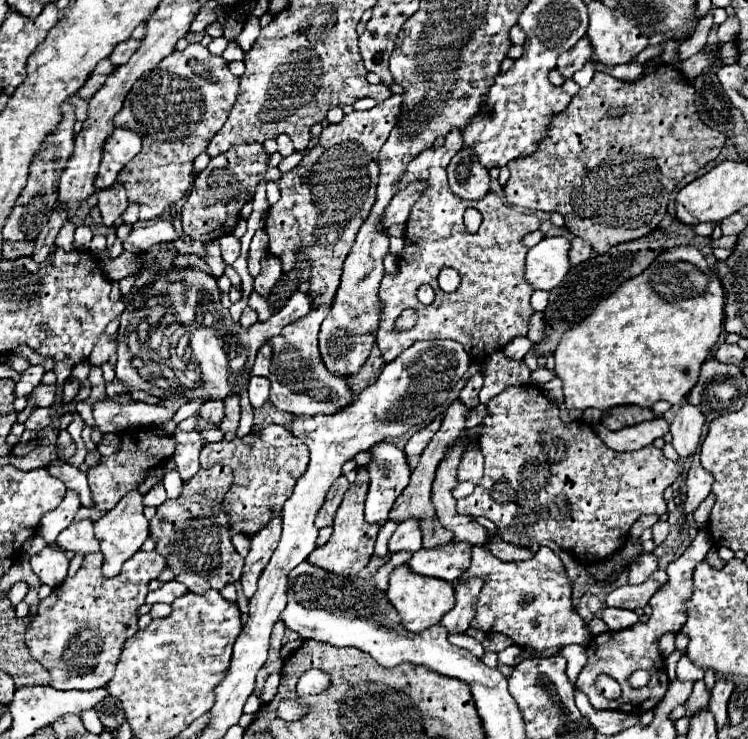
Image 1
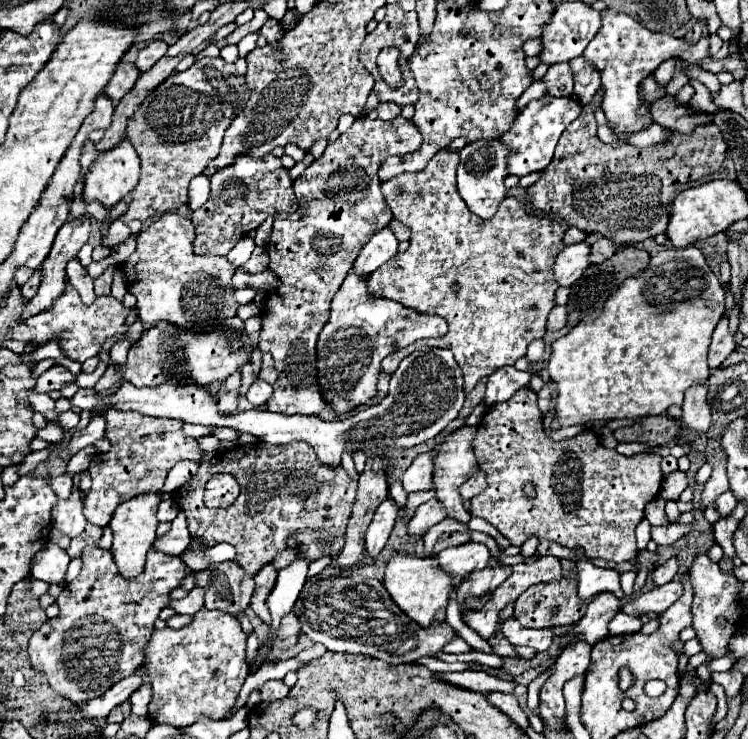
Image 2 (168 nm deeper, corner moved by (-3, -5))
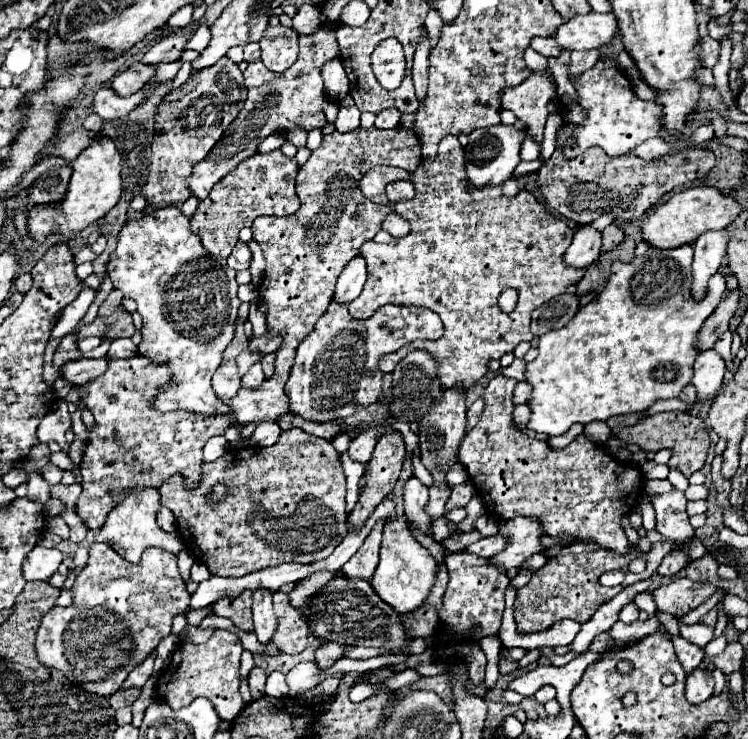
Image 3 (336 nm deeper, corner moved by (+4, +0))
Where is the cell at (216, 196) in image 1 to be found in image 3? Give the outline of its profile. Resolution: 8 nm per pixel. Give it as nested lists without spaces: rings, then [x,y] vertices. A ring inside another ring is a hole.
[[[281,150],[269,154],[253,154],[237,170],[227,174],[205,198],[199,202],[195,216],[191,218],[191,230],[201,238],[205,250],[213,256],[227,258],[233,246],[239,242],[239,230],[253,224],[259,216],[291,216],[299,210],[299,198],[295,194],[295,176],[299,164],[295,158],[287,158]]]

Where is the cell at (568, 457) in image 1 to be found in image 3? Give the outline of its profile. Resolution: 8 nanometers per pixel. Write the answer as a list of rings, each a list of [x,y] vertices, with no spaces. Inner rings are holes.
[[[501,374],[489,380],[483,394],[483,414],[459,448],[459,462],[483,498],[487,514],[499,520],[533,516],[543,522],[549,536],[561,538],[561,544],[569,544],[577,538],[593,540],[599,546],[625,554],[629,540],[619,520],[627,516],[639,500],[639,468],[619,464],[607,456],[603,446],[593,444],[585,436],[577,436],[565,450],[553,450],[547,442],[519,432],[511,416],[515,408],[511,402],[515,386],[515,378]]]

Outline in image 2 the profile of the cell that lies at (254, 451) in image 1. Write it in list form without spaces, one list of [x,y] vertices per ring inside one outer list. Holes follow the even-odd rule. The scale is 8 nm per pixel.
[[[260,441],[250,449],[234,447],[202,463],[198,473],[184,483],[174,497],[180,509],[186,511],[190,535],[200,535],[208,547],[222,541],[232,543],[236,547],[234,561],[254,577],[264,563],[274,563],[276,569],[280,569],[292,561],[292,547],[286,545],[286,539],[296,539],[312,561],[322,555],[334,557],[344,545],[356,481],[352,481],[342,467],[332,471],[322,465],[322,473],[318,475],[316,467],[320,467],[316,453],[306,443],[268,445]],[[216,473],[230,473],[240,483],[238,499],[226,509],[208,509],[200,499],[200,487],[204,488]]]

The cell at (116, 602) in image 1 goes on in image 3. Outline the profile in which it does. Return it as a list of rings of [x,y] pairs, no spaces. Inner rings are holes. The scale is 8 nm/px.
[[[91,544],[89,562],[75,578],[73,592],[75,600],[69,608],[53,608],[41,620],[37,658],[99,696],[111,696],[121,688],[129,672],[169,636],[173,618],[187,610],[191,598],[179,574],[177,558],[169,552],[149,548],[139,564],[131,564],[109,544]],[[111,642],[121,642],[117,644],[121,650],[109,650]],[[113,654],[119,658],[113,658]]]

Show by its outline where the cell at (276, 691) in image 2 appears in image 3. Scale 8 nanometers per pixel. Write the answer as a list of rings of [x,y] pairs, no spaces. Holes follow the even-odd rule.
[[[271,672],[267,676],[267,690],[265,690],[267,696],[273,696],[273,698],[287,698],[289,696],[289,686],[285,682],[285,676],[281,672]]]

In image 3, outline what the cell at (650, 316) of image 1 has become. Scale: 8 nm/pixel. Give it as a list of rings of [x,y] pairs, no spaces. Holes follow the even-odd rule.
[[[679,246],[677,250],[657,250],[657,248],[649,248],[645,252],[645,256],[641,258],[633,258],[631,262],[623,264],[623,262],[613,262],[611,266],[611,276],[609,276],[609,282],[605,286],[605,292],[601,292],[593,302],[589,302],[587,306],[579,308],[579,312],[573,316],[573,320],[569,324],[565,324],[563,328],[557,328],[557,330],[549,330],[547,334],[543,334],[539,338],[539,354],[537,358],[527,364],[527,372],[525,372],[525,378],[527,382],[531,384],[531,396],[529,396],[529,408],[531,408],[531,418],[527,422],[527,428],[533,430],[533,432],[543,432],[547,436],[561,436],[565,434],[573,424],[589,424],[589,422],[595,422],[595,420],[609,420],[613,416],[619,416],[619,414],[631,414],[631,412],[641,412],[641,410],[647,410],[651,404],[655,404],[657,400],[669,400],[669,398],[677,398],[679,392],[683,390],[683,386],[687,386],[693,378],[693,362],[697,358],[697,350],[693,348],[695,344],[695,338],[697,338],[697,332],[699,328],[703,326],[703,322],[715,312],[723,292],[727,290],[725,286],[725,276],[721,272],[717,272],[711,280],[709,280],[709,294],[705,300],[701,302],[693,302],[691,296],[689,296],[689,286],[691,286],[691,254],[693,254],[693,248],[691,246]]]

